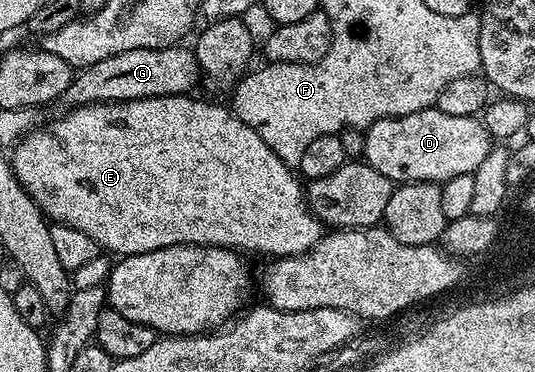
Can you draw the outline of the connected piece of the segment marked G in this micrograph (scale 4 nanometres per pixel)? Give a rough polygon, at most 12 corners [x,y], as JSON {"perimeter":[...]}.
{"perimeter":[[191,46],[126,49],[77,70],[68,105],[189,94]]}

